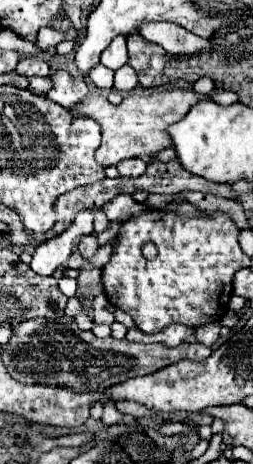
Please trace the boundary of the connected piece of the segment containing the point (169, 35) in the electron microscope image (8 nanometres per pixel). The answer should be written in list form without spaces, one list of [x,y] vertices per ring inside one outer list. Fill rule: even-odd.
[[[142,21],[142,23],[138,23],[138,33],[146,41],[164,47],[172,55],[192,55],[192,53],[198,53],[198,51],[210,47],[208,39],[200,39],[198,35],[182,29],[180,25],[166,23],[166,21],[162,21],[162,23]]]

